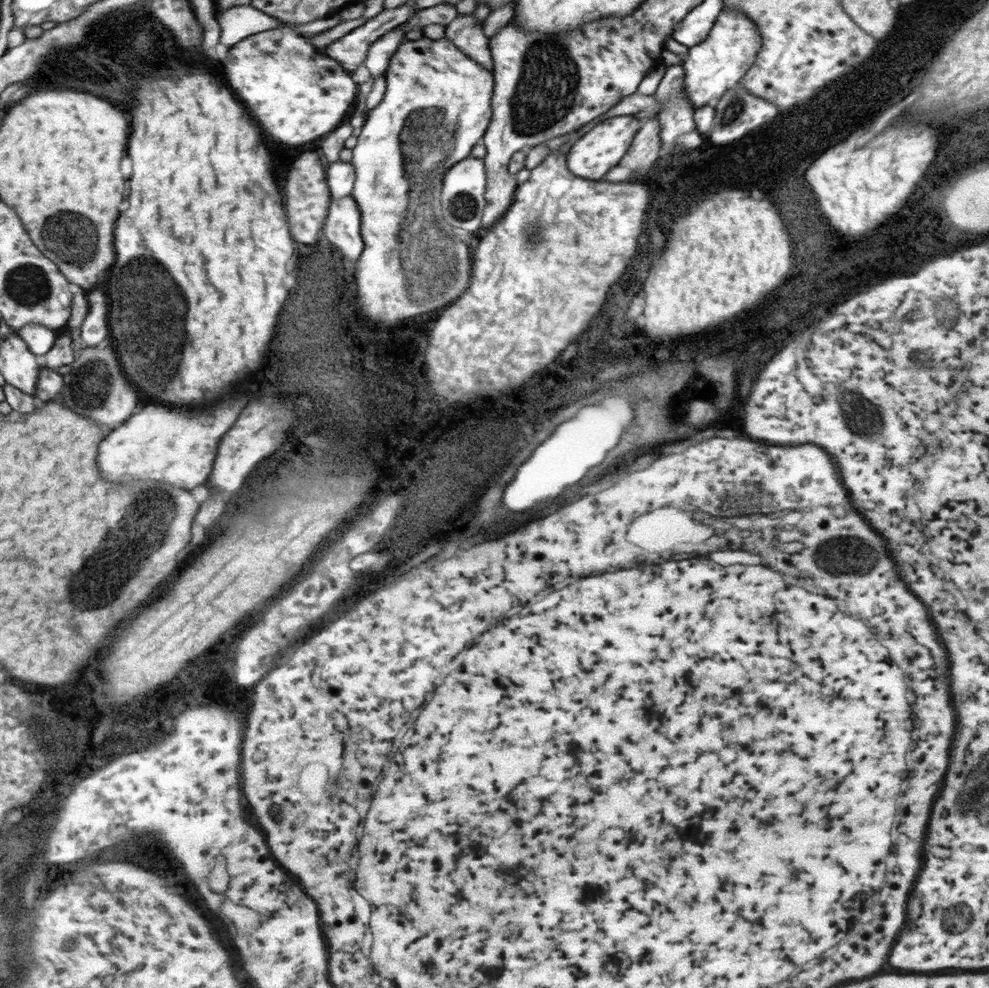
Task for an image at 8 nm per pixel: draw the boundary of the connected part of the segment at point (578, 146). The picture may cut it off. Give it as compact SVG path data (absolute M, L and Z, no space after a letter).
M632 115L603 119L582 138L575 137L567 146L568 168L574 175L578 174L580 178L603 179L610 168L614 168L624 160L641 130L641 124L642 121L637 120Z

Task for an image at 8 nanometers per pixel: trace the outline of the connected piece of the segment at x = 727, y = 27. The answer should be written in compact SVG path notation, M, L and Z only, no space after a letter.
M722 8L706 40L689 48L683 58L686 98L694 110L713 106L726 92L737 86L738 81L756 64L762 44L763 35L756 22L738 10Z

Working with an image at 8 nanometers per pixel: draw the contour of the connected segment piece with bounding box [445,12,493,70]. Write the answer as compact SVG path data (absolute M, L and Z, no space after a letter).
M474 12L457 14L445 28L445 36L478 63L493 70L489 38L484 36L484 24L476 20Z

